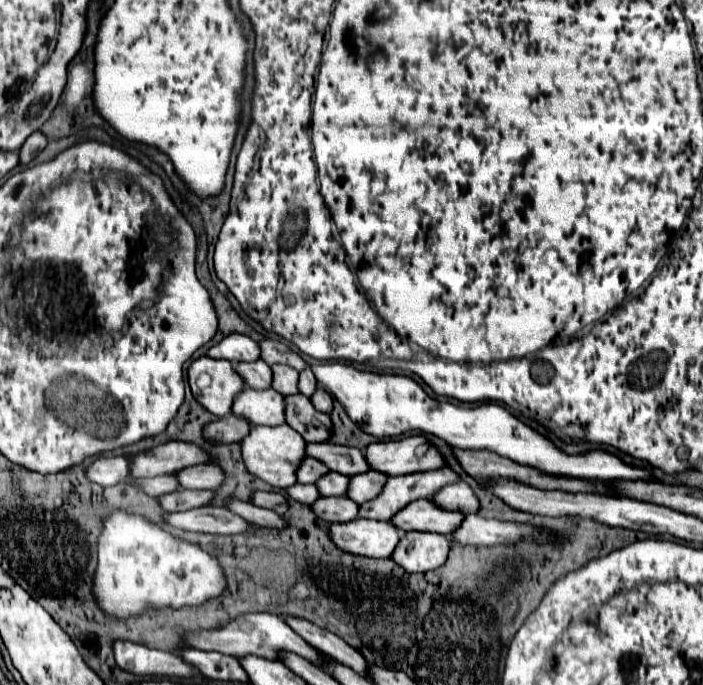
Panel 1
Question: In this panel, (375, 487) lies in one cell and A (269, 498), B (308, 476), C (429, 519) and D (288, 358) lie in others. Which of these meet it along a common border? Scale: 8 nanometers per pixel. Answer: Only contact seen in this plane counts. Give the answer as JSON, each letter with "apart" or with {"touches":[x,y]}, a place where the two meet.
{"A":"apart","B":"apart","C":"apart","D":"apart"}

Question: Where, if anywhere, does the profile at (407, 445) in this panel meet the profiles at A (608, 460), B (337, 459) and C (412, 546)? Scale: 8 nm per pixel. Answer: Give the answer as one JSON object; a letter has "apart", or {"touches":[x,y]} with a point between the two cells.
{"A":{"touches":[396,437]},"B":{"touches":[367,460]},"C":"apart"}

